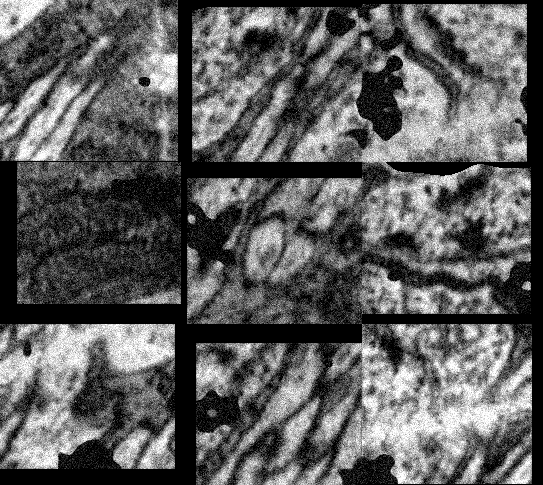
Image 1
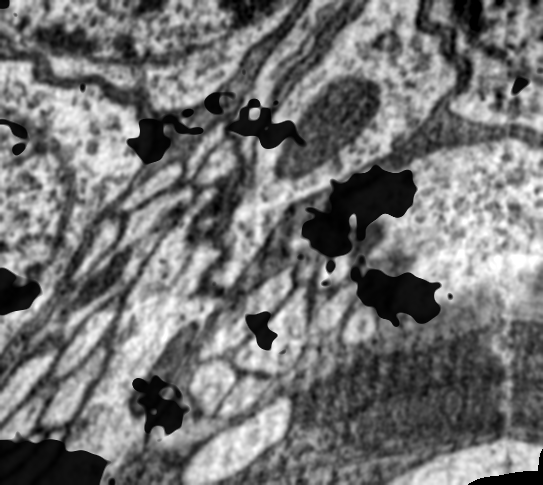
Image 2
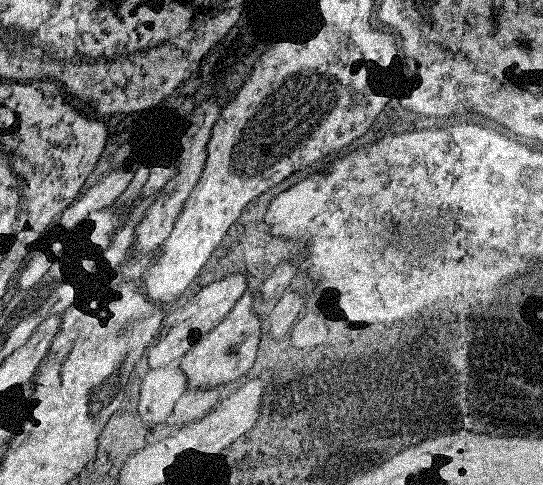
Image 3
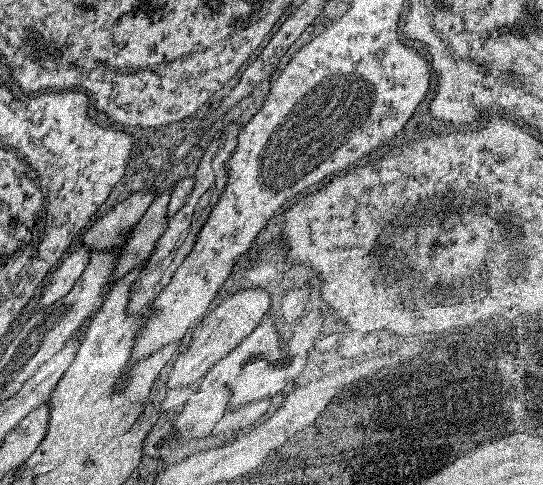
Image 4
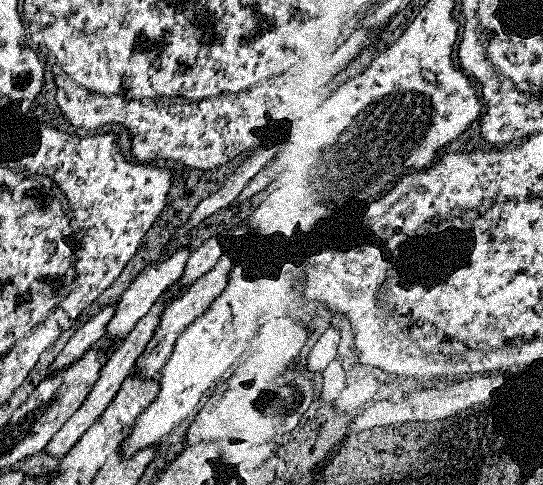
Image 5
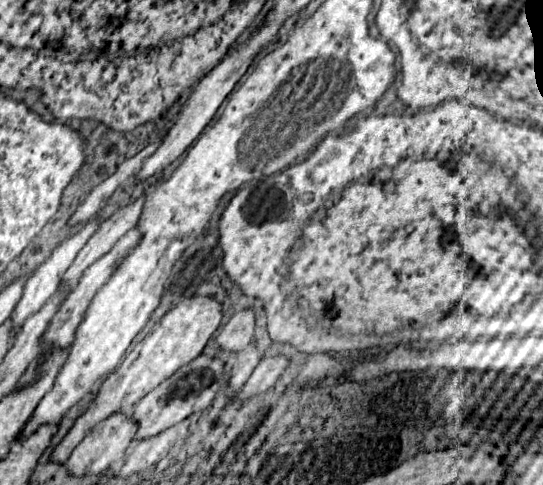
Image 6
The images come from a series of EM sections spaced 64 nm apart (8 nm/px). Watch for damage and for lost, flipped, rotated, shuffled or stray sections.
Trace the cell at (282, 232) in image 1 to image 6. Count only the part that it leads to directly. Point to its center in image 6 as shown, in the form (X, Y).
(109, 440)

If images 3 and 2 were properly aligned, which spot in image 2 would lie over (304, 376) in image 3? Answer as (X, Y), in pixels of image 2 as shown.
(346, 381)

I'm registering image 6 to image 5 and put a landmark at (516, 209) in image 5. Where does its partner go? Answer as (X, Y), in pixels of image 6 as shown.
(437, 177)

